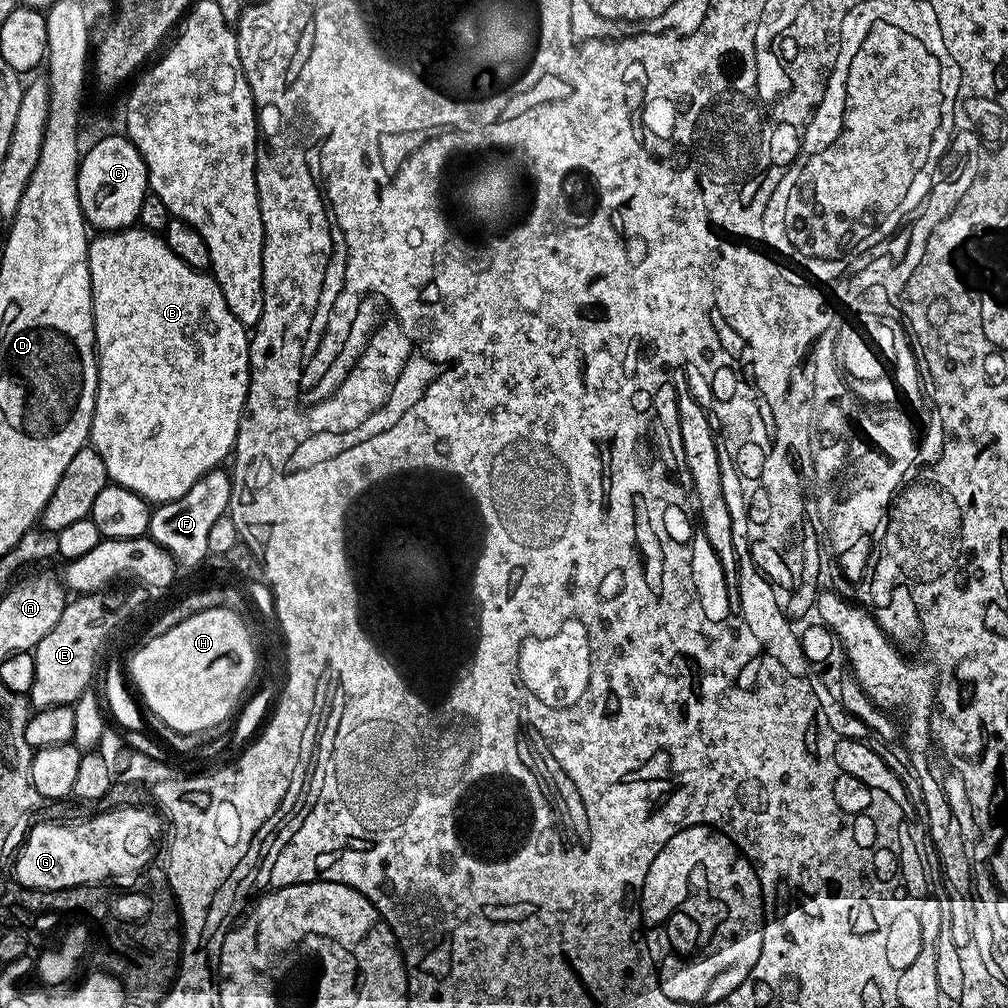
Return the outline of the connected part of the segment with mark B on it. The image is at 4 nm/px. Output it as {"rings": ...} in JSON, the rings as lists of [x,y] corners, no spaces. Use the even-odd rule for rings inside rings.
{"rings":[[[139,226],[122,228],[119,232],[96,234],[88,242],[88,269],[92,287],[92,313],[94,314],[94,334],[96,335],[96,405],[92,415],[90,433],[91,447],[102,458],[111,483],[120,484],[126,490],[134,490],[142,499],[159,506],[171,500],[182,498],[200,476],[213,471],[229,459],[236,446],[236,435],[240,425],[240,415],[244,413],[244,403],[248,393],[248,345],[249,329],[226,306],[222,290],[215,276],[207,271],[191,268],[166,246],[163,235],[148,232]]]}

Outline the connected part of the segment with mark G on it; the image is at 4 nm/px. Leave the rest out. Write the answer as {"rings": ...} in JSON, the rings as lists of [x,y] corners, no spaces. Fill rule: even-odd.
{"rings":[[[128,807],[100,810],[97,816],[80,820],[77,824],[61,822],[29,827],[27,836],[19,845],[20,853],[19,848],[15,853],[15,883],[24,888],[58,891],[142,871],[156,856],[161,817],[151,807]]]}

